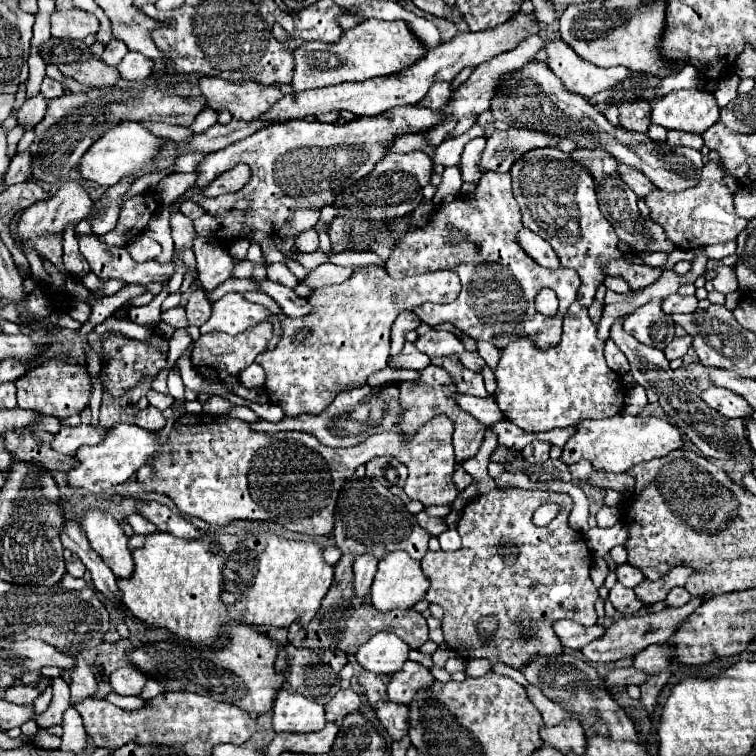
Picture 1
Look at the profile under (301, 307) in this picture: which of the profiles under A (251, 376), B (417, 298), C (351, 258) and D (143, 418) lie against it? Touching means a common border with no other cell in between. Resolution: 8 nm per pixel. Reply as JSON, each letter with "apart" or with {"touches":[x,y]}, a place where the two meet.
{"A":"apart","B":{"touches":[303,315]},"C":"apart","D":"apart"}

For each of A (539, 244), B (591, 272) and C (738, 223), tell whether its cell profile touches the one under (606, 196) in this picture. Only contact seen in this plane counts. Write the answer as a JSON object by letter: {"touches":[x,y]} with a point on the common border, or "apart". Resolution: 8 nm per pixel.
{"A":"apart","B":{"touches":[596,196]},"C":{"touches":[664,231]}}

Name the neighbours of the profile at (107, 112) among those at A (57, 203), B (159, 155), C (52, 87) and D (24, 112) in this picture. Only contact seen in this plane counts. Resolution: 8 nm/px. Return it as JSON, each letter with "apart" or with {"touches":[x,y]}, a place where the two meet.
{"A":{"touches":[63,182]},"B":{"touches":[100,137]},"C":{"touches":[55,97]},"D":{"touches":[43,117]}}

